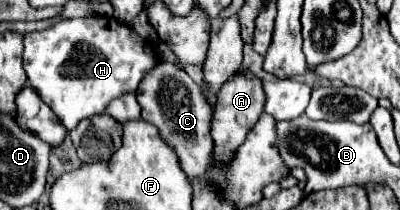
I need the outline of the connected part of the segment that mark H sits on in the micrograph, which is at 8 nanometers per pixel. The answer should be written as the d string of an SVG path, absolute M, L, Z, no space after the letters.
M113 17L69 19L25 35L23 69L27 81L67 131L75 129L81 119L105 113L113 99L137 91L141 79L151 73L157 63L159 55L155 47L143 41L131 25L123 25Z

